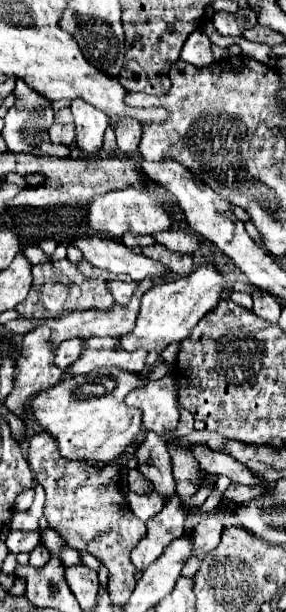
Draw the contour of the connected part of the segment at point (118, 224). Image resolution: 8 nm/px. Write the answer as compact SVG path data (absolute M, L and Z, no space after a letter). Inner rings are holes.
M123 189L123 191L111 191L103 197L95 197L89 201L85 209L85 221L87 225L97 233L107 233L113 239L121 239L125 233L139 233L139 235L155 235L159 231L165 231L171 227L171 215L151 199L149 191L135 191L135 189Z

